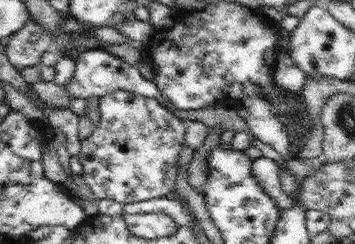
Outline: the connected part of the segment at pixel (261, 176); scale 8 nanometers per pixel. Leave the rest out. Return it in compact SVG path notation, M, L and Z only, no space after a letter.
M261 157L253 160L251 175L257 180L257 184L271 196L271 200L281 208L287 209L297 203L298 198L287 195L281 189L281 168L273 160Z

